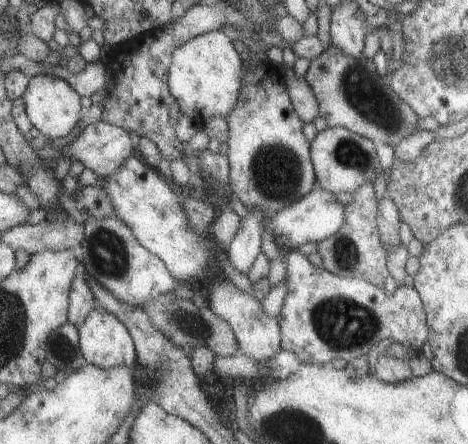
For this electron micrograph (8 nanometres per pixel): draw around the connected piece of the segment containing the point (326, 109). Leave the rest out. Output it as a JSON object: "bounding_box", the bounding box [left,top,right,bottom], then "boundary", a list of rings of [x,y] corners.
{"bounding_box":[303,43,418,147],"boundary":[[[329,43],[323,52],[310,62],[303,78],[318,102],[318,116],[325,120],[327,127],[343,127],[368,138],[372,143],[387,144],[391,147],[413,131],[417,131],[418,116],[389,88],[386,77],[377,74],[372,60],[361,53],[359,57],[347,56]]]}

